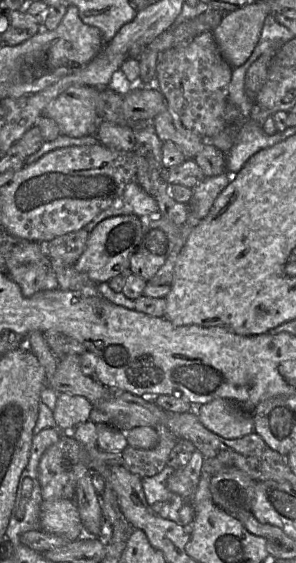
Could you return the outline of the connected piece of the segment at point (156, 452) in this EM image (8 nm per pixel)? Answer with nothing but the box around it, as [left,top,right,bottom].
[122,427,179,478]

